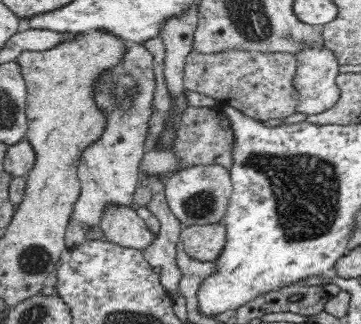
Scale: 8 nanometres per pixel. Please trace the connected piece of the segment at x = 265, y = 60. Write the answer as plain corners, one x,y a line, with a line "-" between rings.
192,49
185,57
184,85
189,90
237,107
244,116
255,121
282,121
293,115
299,104
297,91
292,85
296,68
296,58
289,52
231,49
203,54

